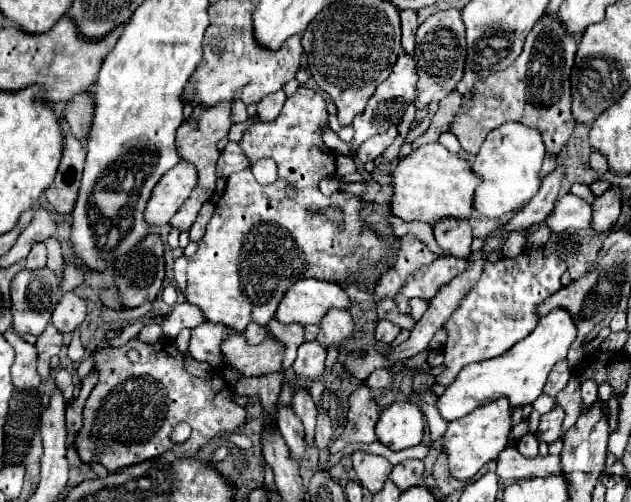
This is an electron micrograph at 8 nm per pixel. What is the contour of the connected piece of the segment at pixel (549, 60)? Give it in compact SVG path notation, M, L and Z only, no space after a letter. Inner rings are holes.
M542 17L530 35L526 37L520 57L498 73L486 77L486 83L476 83L468 95L464 95L462 107L450 121L450 133L454 133L462 149L470 155L480 151L486 135L506 121L516 121L526 127L536 127L542 133L546 153L556 157L568 143L576 119L572 117L572 89L570 73L576 55L576 41L570 37L556 17Z

